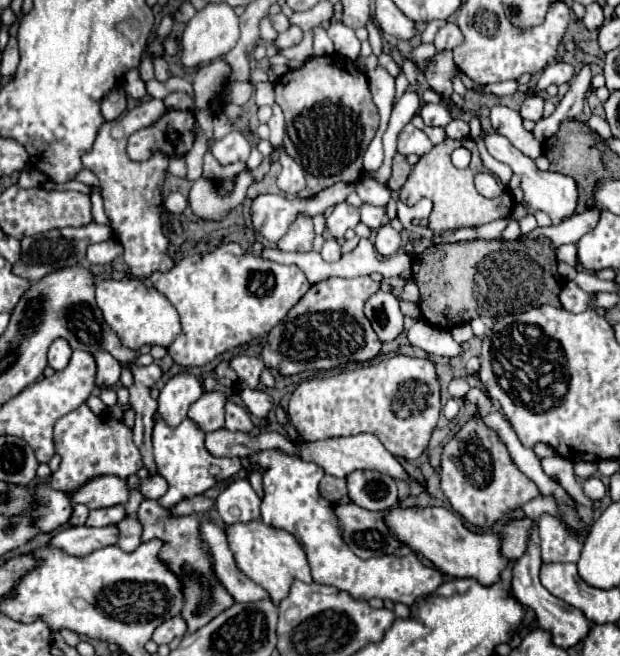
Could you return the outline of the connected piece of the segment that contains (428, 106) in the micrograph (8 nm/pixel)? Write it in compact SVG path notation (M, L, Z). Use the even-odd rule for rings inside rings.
M424 103L418 113L424 119L424 125L446 127L452 121L452 117L448 113L448 107L446 105L440 105L440 103Z

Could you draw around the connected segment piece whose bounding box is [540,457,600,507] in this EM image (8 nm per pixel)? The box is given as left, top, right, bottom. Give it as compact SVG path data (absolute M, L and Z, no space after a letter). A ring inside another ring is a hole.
M544 457L540 459L542 461L542 469L546 475L550 477L556 477L558 483L570 493L570 497L582 505L588 505L588 507L598 507L600 501L590 501L588 497L584 497L582 493L582 485L576 481L576 475L574 475L574 469L572 469L572 463L562 459L562 457Z

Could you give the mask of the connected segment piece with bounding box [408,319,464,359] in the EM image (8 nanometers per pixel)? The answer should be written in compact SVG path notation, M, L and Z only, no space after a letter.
M418 319L414 327L408 331L408 339L414 347L424 349L428 355L440 355L440 357L458 357L464 353L464 345L456 343L450 335L450 331L436 329L428 325L428 321Z

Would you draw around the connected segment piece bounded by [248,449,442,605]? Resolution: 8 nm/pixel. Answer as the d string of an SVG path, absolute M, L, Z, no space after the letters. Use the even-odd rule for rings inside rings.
M280 449L252 453L252 457L248 459L252 463L264 465L262 475L264 497L260 505L262 521L266 525L292 533L300 541L298 545L304 549L308 557L312 579L316 583L334 585L336 589L350 593L350 597L358 601L370 601L372 597L376 597L382 601L390 599L394 603L404 605L412 605L418 597L424 597L442 585L442 575L434 569L424 567L414 553L406 557L396 555L384 555L372 559L356 557L340 537L340 525L336 525L334 505L318 491L320 479L324 477L324 469L320 469L320 465L304 461L302 457L290 453L280 453Z

